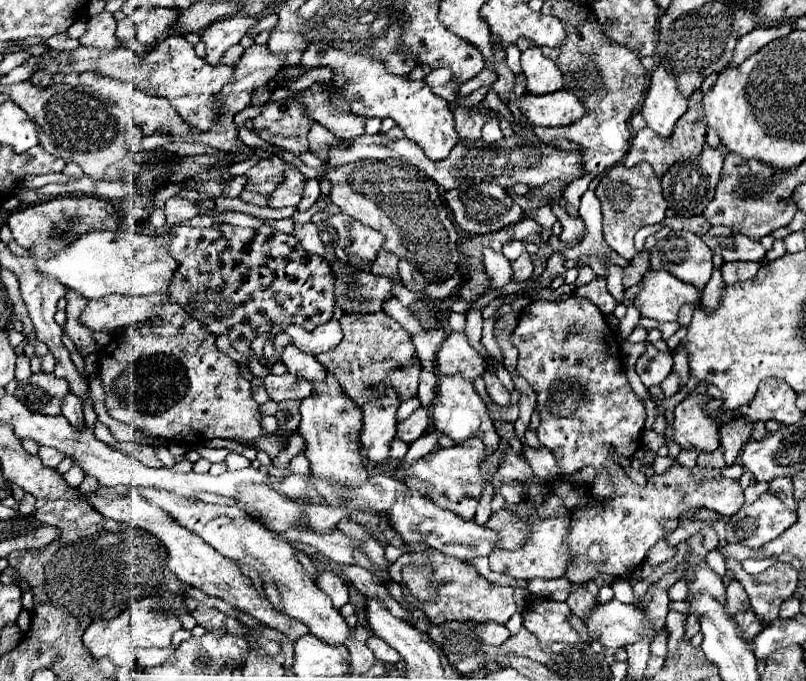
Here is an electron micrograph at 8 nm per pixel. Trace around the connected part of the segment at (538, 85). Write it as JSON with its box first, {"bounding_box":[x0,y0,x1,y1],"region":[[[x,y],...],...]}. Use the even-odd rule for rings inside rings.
{"bounding_box":[521,47,565,95],"region":[[[529,47],[521,53],[521,69],[527,79],[527,89],[533,95],[555,93],[565,87],[565,79],[557,63],[543,57],[539,47]]]}

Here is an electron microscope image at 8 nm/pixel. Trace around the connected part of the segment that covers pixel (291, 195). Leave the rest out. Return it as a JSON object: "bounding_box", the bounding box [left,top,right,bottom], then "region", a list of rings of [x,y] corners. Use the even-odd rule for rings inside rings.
{"bounding_box":[269,165,305,207],"region":[[[287,165],[287,171],[285,171],[285,181],[281,183],[281,187],[277,187],[271,195],[271,201],[269,201],[269,207],[295,207],[301,199],[303,199],[303,189],[305,189],[305,179],[303,175]]]}

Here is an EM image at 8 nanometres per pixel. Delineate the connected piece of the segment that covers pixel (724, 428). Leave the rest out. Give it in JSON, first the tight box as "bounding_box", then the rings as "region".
{"bounding_box":[721,417,753,465],"region":[[[737,417],[735,421],[721,425],[721,445],[725,447],[725,461],[727,465],[733,465],[743,445],[751,439],[753,423],[745,421],[745,417]]]}

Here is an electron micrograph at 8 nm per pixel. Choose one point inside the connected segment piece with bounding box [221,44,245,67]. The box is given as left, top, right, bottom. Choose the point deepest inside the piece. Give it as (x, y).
(233, 54)

